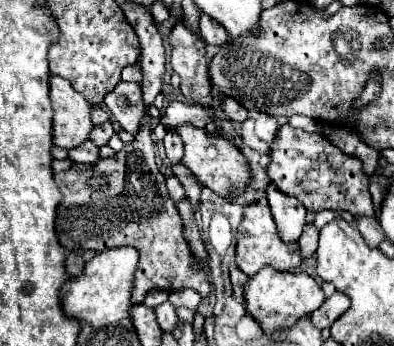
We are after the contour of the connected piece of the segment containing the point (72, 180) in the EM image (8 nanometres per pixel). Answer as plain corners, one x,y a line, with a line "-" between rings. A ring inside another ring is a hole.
145,116
141,122
139,132
135,134
135,140
125,146
121,152
117,152
113,158
101,158
93,168
93,174
83,174
83,164
75,162
67,172
55,174
55,182
63,194
63,200
57,208
57,236
59,242
67,252
73,250
107,250
117,246
135,246
139,250
139,266
135,274
135,290
133,290
133,302
143,302
145,294
153,288
161,290
179,290
179,288
193,288
201,298
209,298
211,294
211,282
207,278
207,272
197,266
197,260
183,238
183,222
177,210
175,200
169,196
165,176
159,172
155,164
155,144
149,132
149,118
-
91,178
103,178
105,186
93,190
89,180

